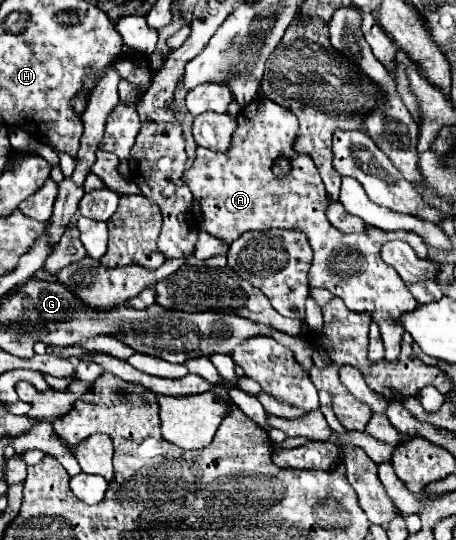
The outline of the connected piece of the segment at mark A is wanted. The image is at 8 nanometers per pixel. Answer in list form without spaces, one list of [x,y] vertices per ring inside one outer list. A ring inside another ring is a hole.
[[[258,95],[250,105],[238,113],[238,129],[232,139],[232,147],[226,153],[212,153],[204,147],[196,149],[196,161],[184,171],[184,181],[192,189],[192,195],[202,205],[204,221],[202,231],[222,239],[224,243],[236,241],[246,231],[268,231],[268,229],[298,229],[306,233],[312,245],[313,259],[308,283],[310,287],[328,289],[340,297],[348,309],[368,313],[380,327],[386,359],[394,361],[400,353],[404,327],[396,323],[404,311],[416,307],[416,299],[408,291],[406,283],[380,259],[380,247],[386,241],[402,239],[412,245],[420,259],[428,259],[428,249],[418,235],[408,231],[384,233],[368,227],[366,233],[344,235],[330,227],[324,217],[328,205],[328,193],[316,165],[310,157],[294,151],[294,139],[298,133],[298,119],[284,107]],[[276,159],[290,159],[290,171],[282,177],[274,175],[272,163]]]

